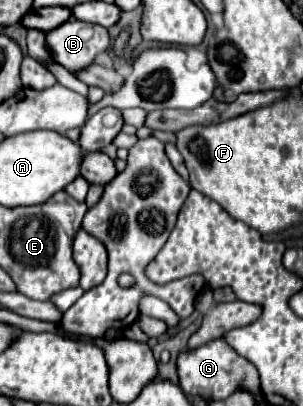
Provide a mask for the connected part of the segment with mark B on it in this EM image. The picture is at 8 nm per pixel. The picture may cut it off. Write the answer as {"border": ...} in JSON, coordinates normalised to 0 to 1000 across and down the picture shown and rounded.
{"border":[[[224,47],[178,76],[152,81],[152,121],[165,121],[172,145],[224,175],[277,170],[350,116],[356,71],[257,47]]]}

